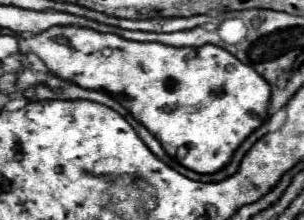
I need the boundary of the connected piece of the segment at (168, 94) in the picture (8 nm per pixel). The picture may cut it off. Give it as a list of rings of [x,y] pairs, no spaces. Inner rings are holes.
[[[57,25],[57,27],[51,27],[43,33],[37,33],[37,35],[31,35],[31,37],[19,37],[19,51],[21,53],[35,53],[41,61],[45,61],[49,73],[57,75],[57,77],[63,77],[67,81],[75,81],[75,85],[79,87],[85,87],[85,89],[95,89],[95,91],[105,91],[105,93],[111,93],[111,95],[129,95],[131,99],[137,101],[137,121],[141,125],[147,127],[147,131],[163,145],[163,149],[175,159],[179,161],[183,167],[195,171],[195,173],[215,173],[219,171],[221,167],[225,167],[229,163],[229,159],[233,157],[235,149],[267,119],[267,109],[269,109],[269,101],[271,101],[271,87],[267,85],[267,81],[255,71],[251,69],[249,65],[243,65],[237,57],[233,57],[229,51],[221,49],[221,47],[215,47],[215,45],[203,45],[203,47],[171,47],[171,45],[163,45],[163,43],[137,43],[137,41],[127,41],[119,35],[113,35],[113,33],[99,33],[99,31],[93,31],[93,29],[87,29],[87,27],[73,27],[73,25]],[[105,49],[111,49],[111,55],[105,55],[103,51]]]

